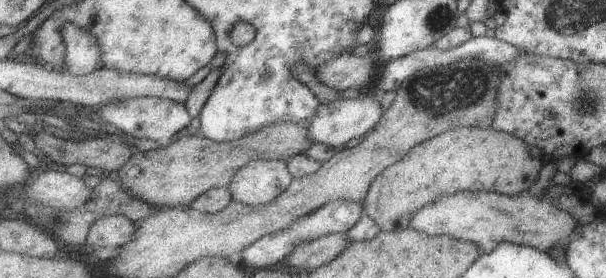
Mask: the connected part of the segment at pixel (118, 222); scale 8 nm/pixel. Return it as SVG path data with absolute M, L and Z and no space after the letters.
M121 215L104 216L90 225L85 237L89 249L122 247L135 238L135 225Z

